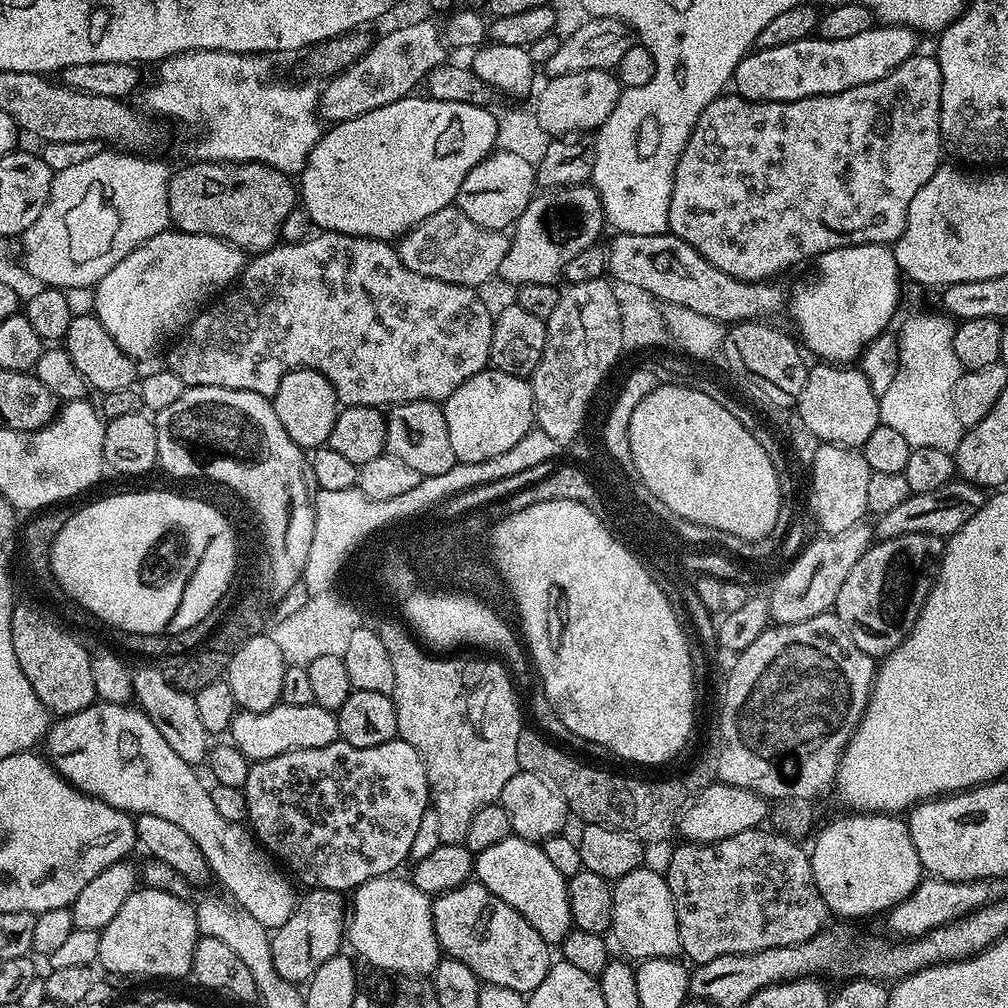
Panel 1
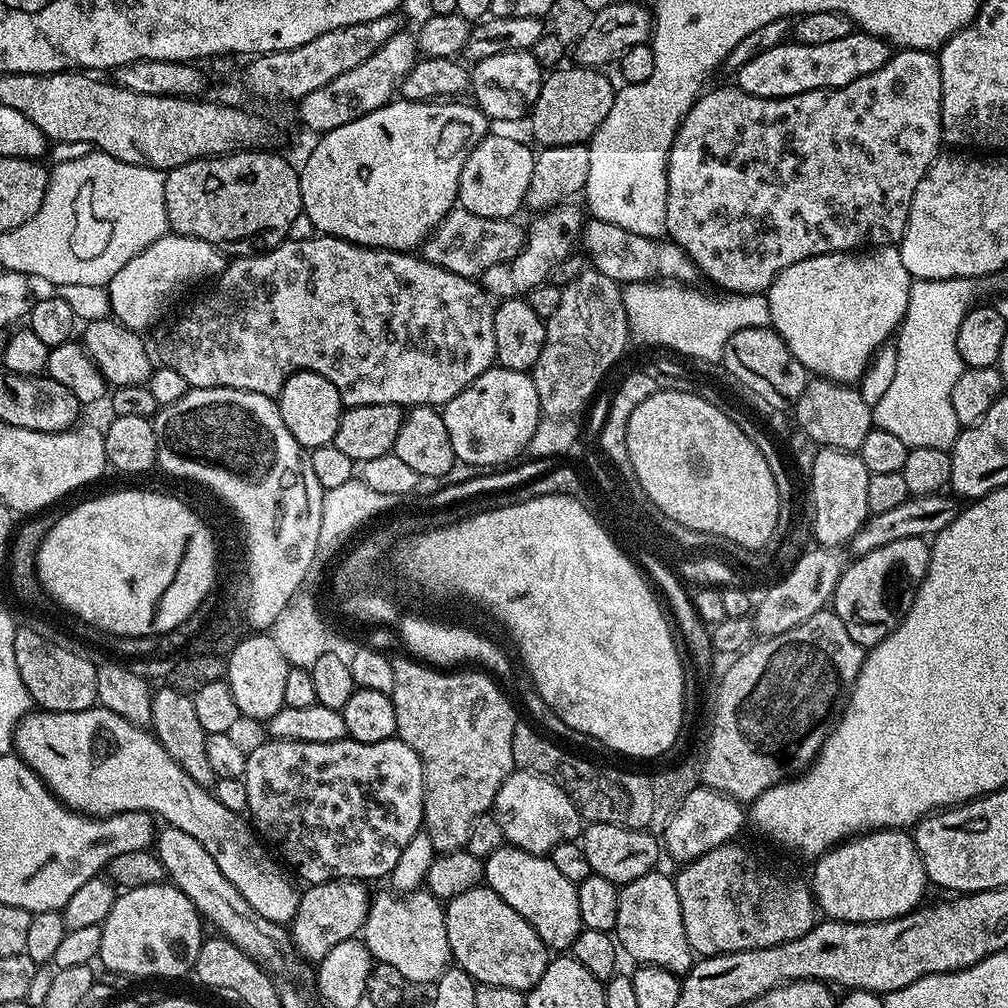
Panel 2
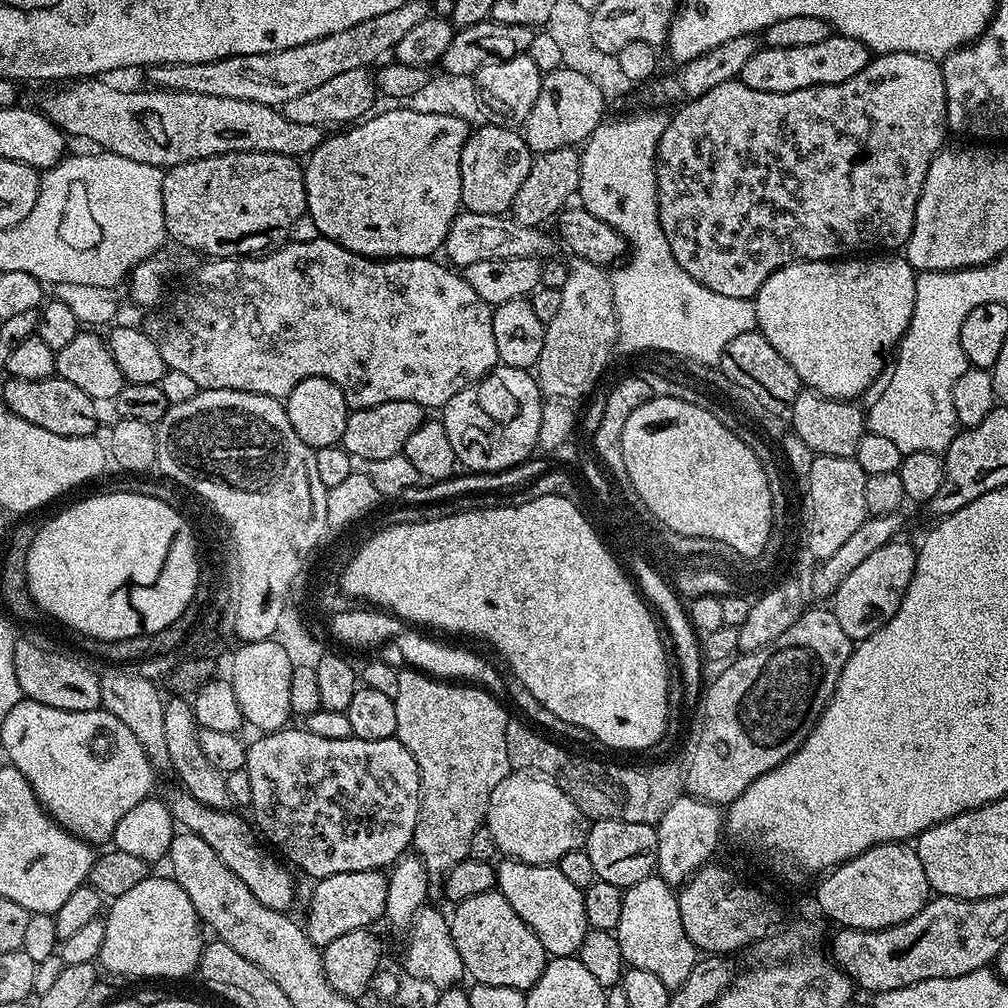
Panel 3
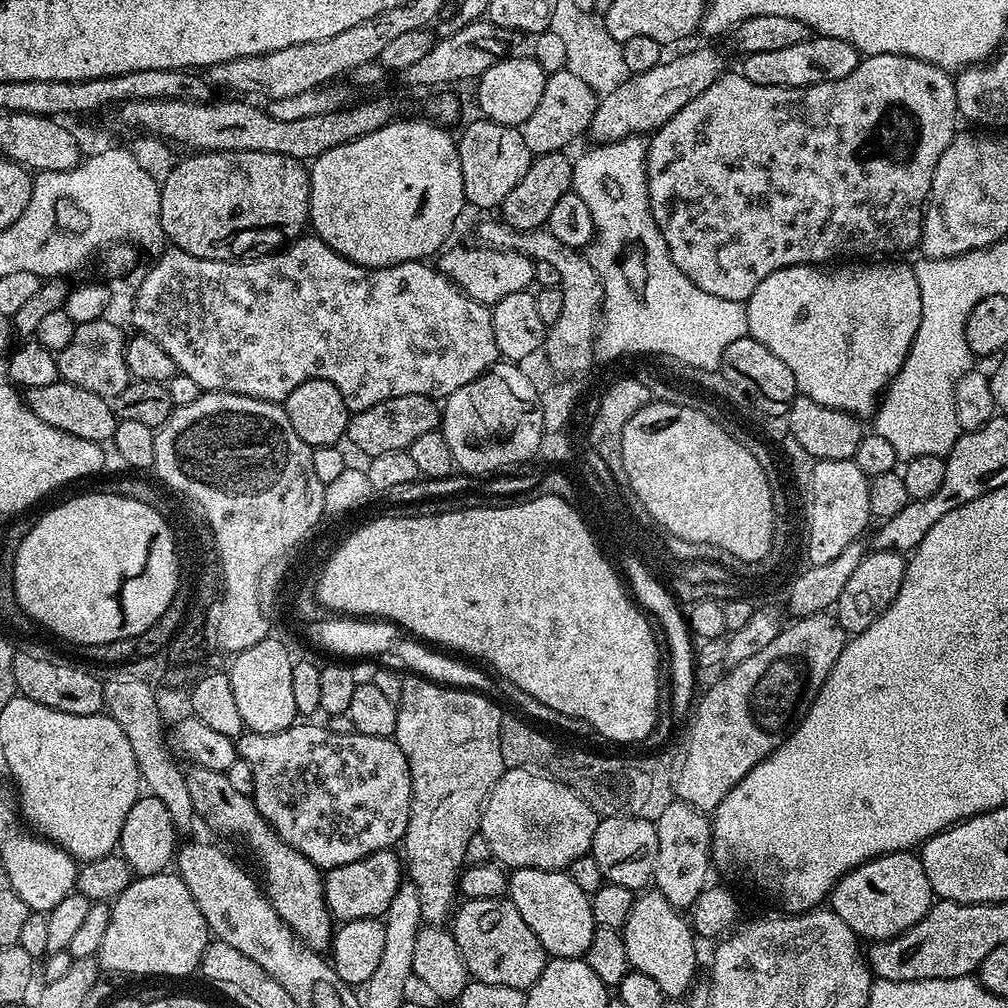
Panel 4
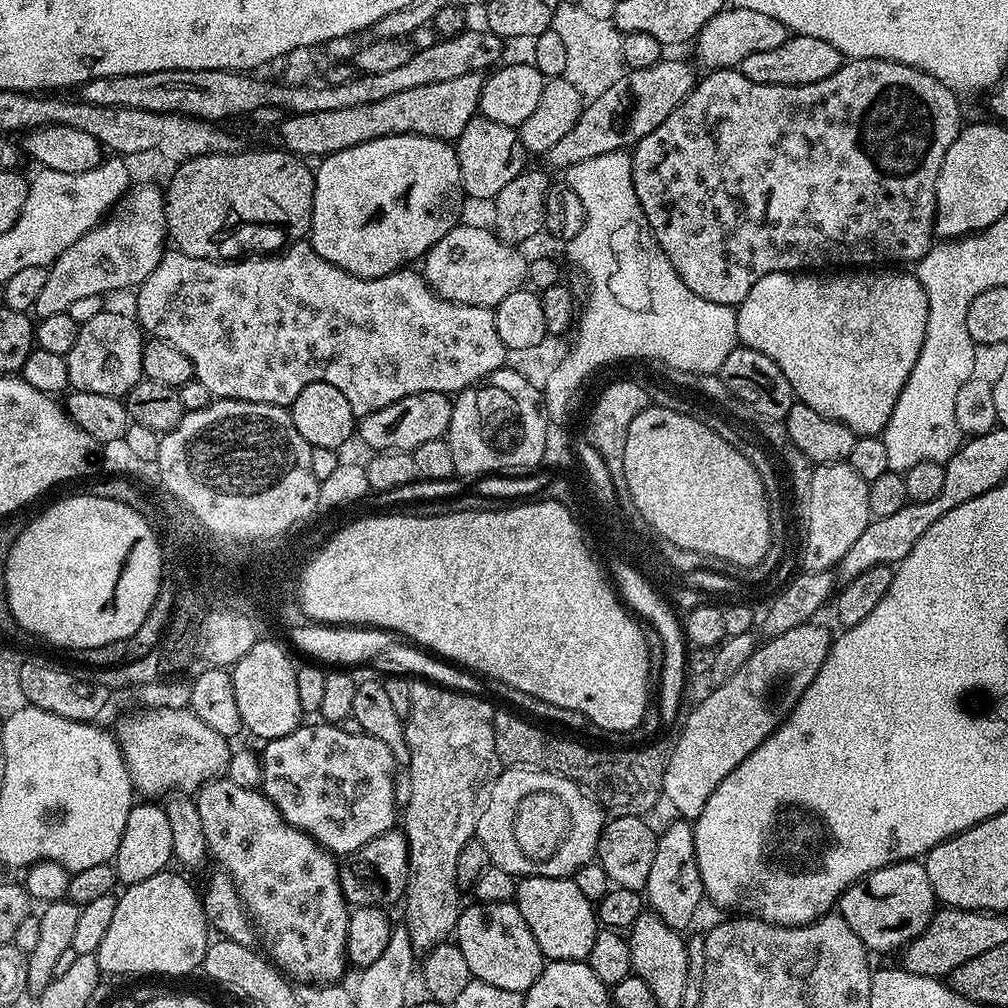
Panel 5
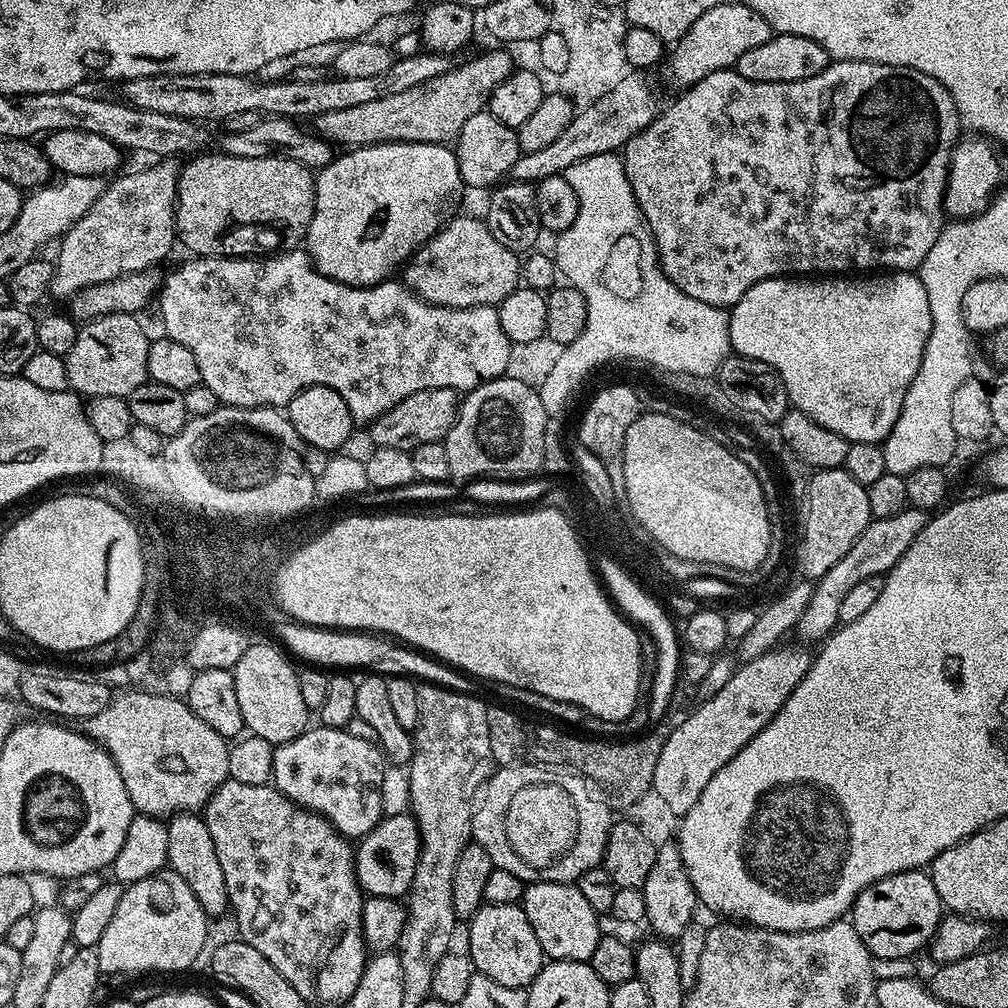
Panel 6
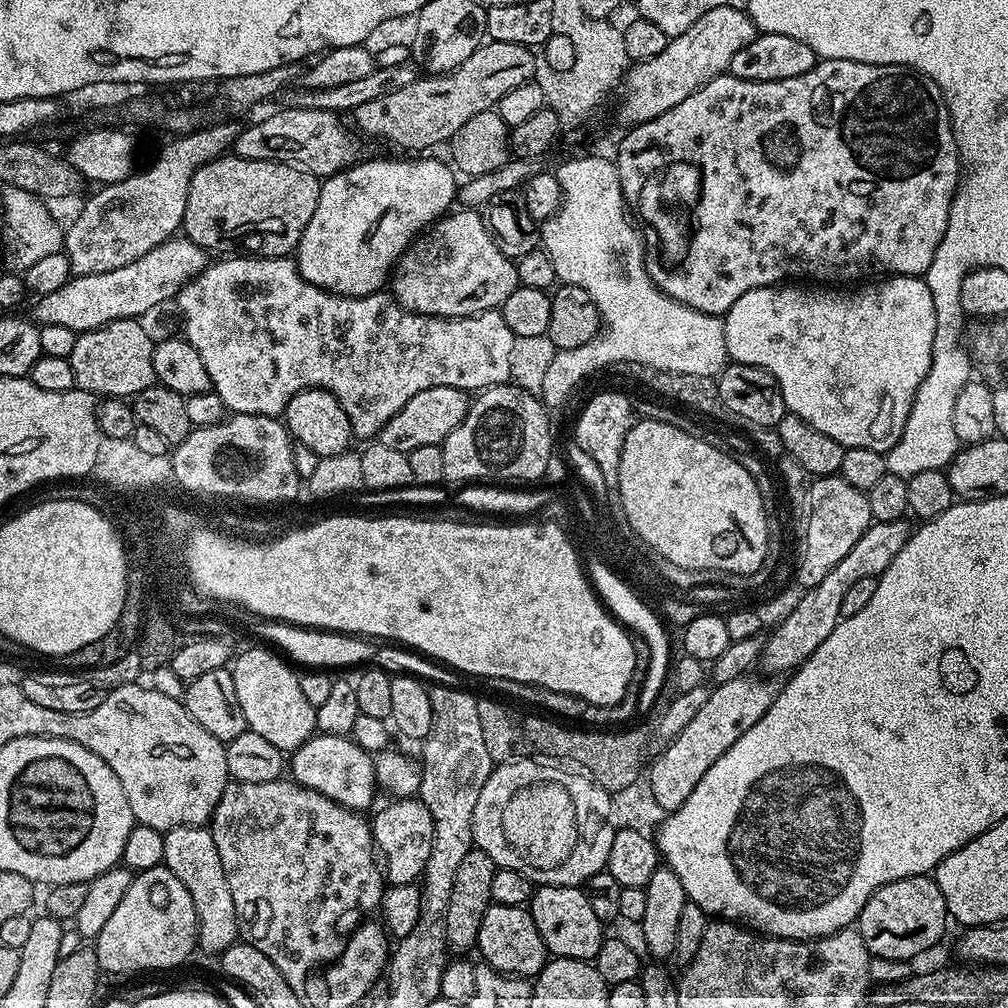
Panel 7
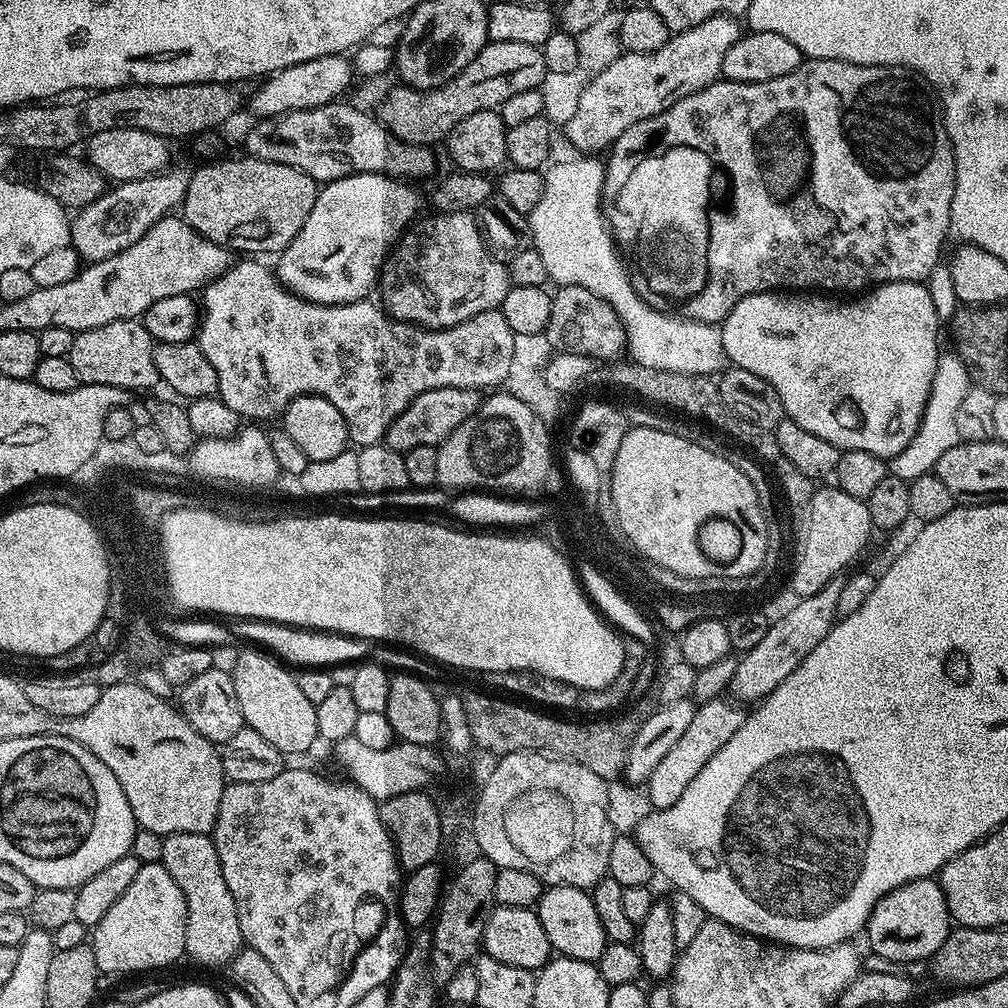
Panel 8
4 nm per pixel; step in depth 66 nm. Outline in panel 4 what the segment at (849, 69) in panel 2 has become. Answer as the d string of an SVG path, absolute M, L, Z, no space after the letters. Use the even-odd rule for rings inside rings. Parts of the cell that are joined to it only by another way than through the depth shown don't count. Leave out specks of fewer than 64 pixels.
M813 35L798 42L798 46L786 46L782 50L762 50L750 52L743 57L742 74L758 86L786 86L787 88L805 88L822 82L834 82L846 78L854 66L861 62L861 53L850 42L833 36Z

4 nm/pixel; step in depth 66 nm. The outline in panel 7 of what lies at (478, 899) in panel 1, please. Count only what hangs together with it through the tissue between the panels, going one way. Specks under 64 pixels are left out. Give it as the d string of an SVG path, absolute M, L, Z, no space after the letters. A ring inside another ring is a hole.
M489 904L480 923L476 948L483 963L508 976L535 978L550 959L548 947L542 942L542 934L538 934L538 926L534 926L534 918L527 907Z

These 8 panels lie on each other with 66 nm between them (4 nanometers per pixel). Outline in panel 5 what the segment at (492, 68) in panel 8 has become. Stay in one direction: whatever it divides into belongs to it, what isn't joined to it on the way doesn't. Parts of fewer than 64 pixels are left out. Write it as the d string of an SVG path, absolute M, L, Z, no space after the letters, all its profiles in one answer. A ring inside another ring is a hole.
M479 72L462 74L462 78L449 78L446 82L430 82L430 86L414 86L414 90L401 90L390 98L370 102L366 106L349 106L347 110L318 110L318 114L289 115L279 124L280 140L285 149L294 156L323 158L338 154L338 150L350 150L350 146L362 146L362 142L374 142L374 138L414 134L435 140L454 142L466 130L473 116L480 111L480 91L484 85L484 76Z

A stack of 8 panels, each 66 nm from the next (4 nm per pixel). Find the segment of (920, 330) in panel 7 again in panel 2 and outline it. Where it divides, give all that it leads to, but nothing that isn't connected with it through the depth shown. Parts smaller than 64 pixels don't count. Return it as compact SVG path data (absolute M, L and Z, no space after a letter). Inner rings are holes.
M880 246L875 250L831 252L786 266L768 287L768 309L771 327L786 342L790 354L802 362L813 377L832 380L836 384L857 383L856 379L868 368L876 348L893 339L906 314L910 286L914 277L902 266L899 247Z

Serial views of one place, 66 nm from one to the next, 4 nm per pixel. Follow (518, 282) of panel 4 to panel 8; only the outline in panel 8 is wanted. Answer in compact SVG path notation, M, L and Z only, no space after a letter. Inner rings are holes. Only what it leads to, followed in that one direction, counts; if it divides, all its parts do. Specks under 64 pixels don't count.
M442 212L429 220L413 223L396 241L378 281L379 303L394 320L415 324L418 328L453 328L483 312L499 309L510 287L505 261L497 260L488 250L480 226L471 212Z

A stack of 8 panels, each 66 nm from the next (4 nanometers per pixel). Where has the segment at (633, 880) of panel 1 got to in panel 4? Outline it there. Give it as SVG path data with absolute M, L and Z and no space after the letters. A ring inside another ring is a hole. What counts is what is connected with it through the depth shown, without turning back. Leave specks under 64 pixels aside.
M645 891L637 895L630 910L630 918L626 918L624 923L622 935L626 942L626 958L631 971L654 978L665 998L687 997L698 976L696 973L698 940L683 911L670 906L670 902L666 902L661 892Z

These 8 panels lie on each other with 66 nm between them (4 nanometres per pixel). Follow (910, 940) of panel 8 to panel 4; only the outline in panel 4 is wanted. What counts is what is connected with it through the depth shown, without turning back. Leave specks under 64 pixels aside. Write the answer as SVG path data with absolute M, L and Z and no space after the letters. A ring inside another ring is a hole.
M912 850L875 856L847 872L830 893L832 911L850 926L857 937L868 939L868 942L889 940L910 930L910 926L922 922L933 903L930 878L926 878L919 855Z

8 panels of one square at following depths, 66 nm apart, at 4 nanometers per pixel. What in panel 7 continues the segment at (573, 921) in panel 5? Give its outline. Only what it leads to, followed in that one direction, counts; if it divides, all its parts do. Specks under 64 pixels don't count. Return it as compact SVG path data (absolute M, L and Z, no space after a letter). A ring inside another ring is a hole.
M546 884L537 887L532 893L530 911L534 918L534 926L538 926L538 934L542 934L542 942L548 947L553 957L562 960L595 961L598 946L606 938L602 921L594 914L594 906L590 906L590 898L583 887L554 886Z

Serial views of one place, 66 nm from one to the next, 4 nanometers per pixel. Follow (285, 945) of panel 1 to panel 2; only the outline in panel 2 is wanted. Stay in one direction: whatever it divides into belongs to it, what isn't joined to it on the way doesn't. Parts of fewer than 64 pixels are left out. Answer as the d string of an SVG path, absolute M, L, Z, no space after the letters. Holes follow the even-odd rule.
M327 880L321 884L313 884L305 887L300 893L298 910L294 914L290 925L290 935L292 937L292 947L297 953L300 952L306 959L312 962L319 962L338 946L338 942L346 942L353 939L363 929L368 917L368 905L370 903L369 885L359 880Z

